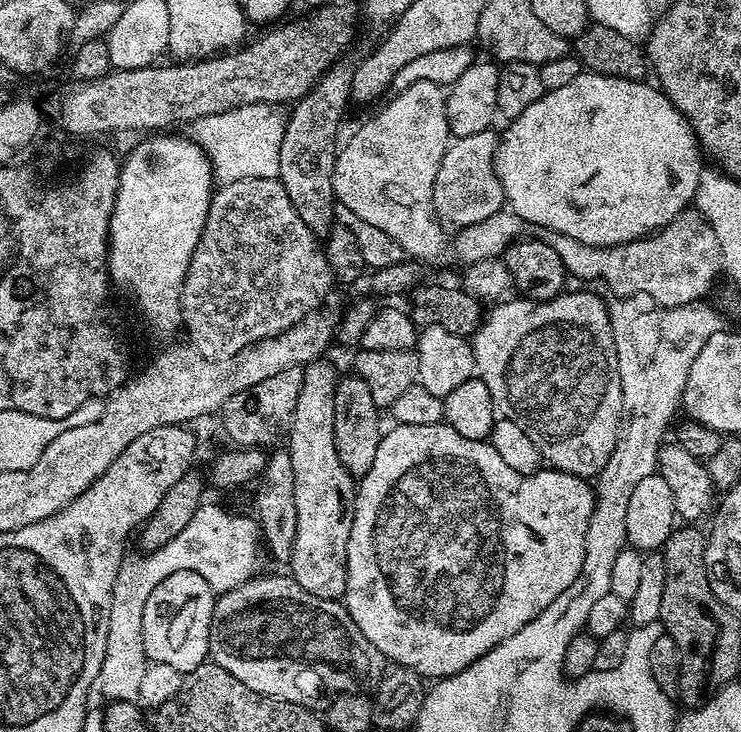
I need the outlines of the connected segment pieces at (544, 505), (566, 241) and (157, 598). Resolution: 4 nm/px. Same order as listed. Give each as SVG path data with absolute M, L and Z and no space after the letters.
M443 422L434 425L397 423L381 435L378 454L374 454L374 466L370 466L368 473L358 480L350 542L346 550L348 577L342 603L358 630L362 630L362 634L366 634L372 645L393 665L406 667L432 682L456 676L485 656L491 648L518 634L526 622L538 618L538 614L542 614L542 610L546 610L546 606L550 606L550 602L554 602L554 598L558 598L558 594L562 594L562 590L578 578L582 558L586 554L586 530L594 509L596 494L585 477L555 470L541 470L531 476L518 474L518 470L510 470L510 466L502 462L498 450L494 450L488 440L462 438L458 430Z
M685 210L665 228L659 228L651 236L629 244L615 244L613 248L586 246L574 238L566 238L557 232L544 232L542 239L554 246L558 258L562 258L565 273L586 282L601 280L616 298L650 294L662 308L677 308L705 299L712 283L722 272L718 238L701 212Z
M178 570L170 578L162 578L158 586L146 598L140 611L140 643L142 652L154 664L174 666L179 672L193 672L200 664L209 659L208 643L212 611L216 605L216 596L212 588L194 570Z

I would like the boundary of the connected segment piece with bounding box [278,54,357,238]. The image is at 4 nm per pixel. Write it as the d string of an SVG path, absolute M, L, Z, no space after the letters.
M345 54L335 60L318 78L318 82L301 100L291 105L284 121L282 150L278 150L278 170L280 185L286 190L298 218L306 224L317 238L327 237L334 227L333 216L338 203L334 190L334 166L338 155L336 131L340 128L340 119L349 107L354 70L357 61Z

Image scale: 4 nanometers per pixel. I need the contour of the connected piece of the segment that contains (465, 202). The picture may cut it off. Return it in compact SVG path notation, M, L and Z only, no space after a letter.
M489 130L453 139L442 158L438 178L434 178L432 210L445 225L453 224L453 229L459 230L474 222L482 222L482 218L490 218L490 214L505 207L502 182L498 182L496 173L498 136L494 133Z

